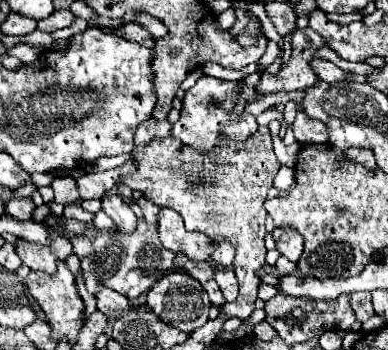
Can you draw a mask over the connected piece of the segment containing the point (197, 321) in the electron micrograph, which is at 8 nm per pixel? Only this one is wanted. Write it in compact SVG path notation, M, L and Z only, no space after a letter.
M169 272L159 282L155 282L147 294L147 304L163 322L167 322L169 326L177 326L183 332L193 332L201 328L207 322L207 314L211 308L209 296L205 294L203 286L183 272Z

